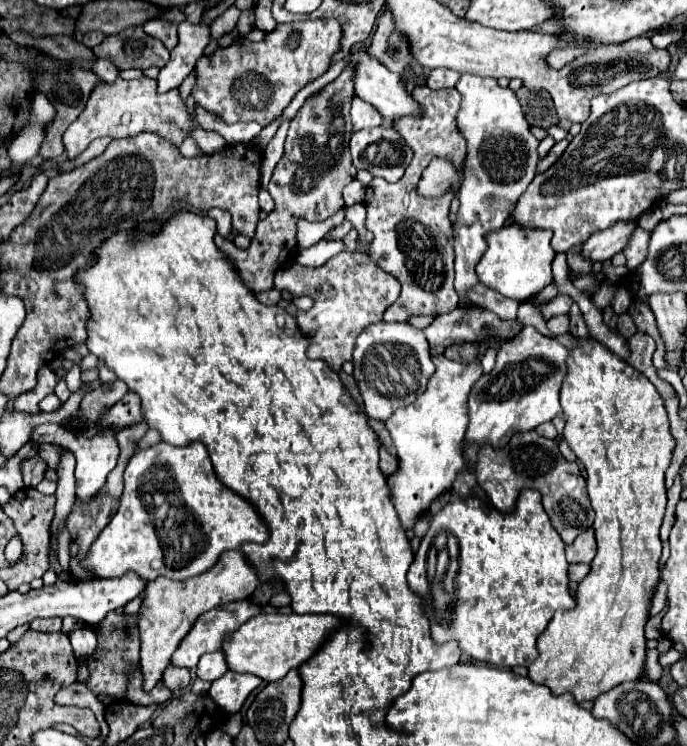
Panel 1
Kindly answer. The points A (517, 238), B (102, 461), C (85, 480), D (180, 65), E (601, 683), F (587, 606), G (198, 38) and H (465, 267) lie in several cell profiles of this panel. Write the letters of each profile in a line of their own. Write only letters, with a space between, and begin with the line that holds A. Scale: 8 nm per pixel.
A
B C
D G
E F
H

